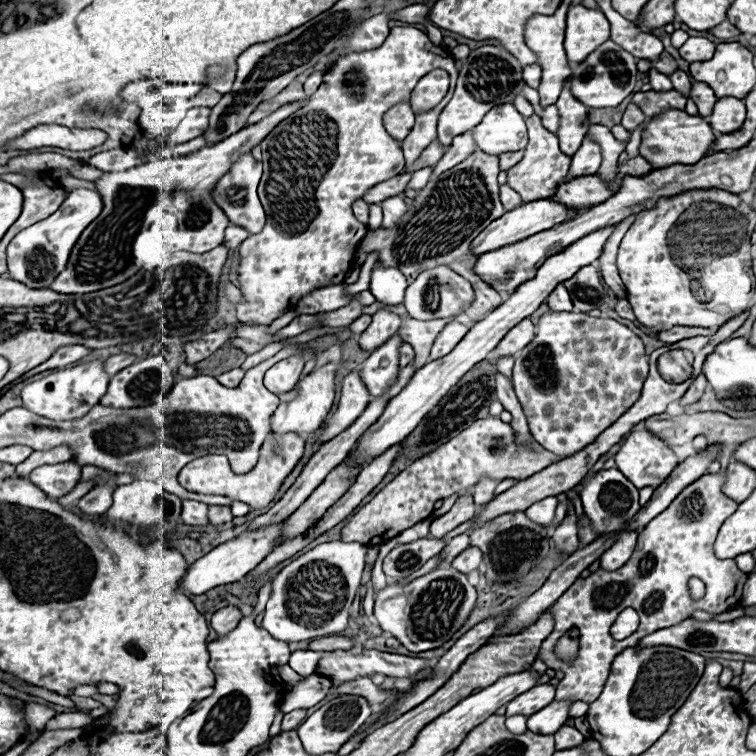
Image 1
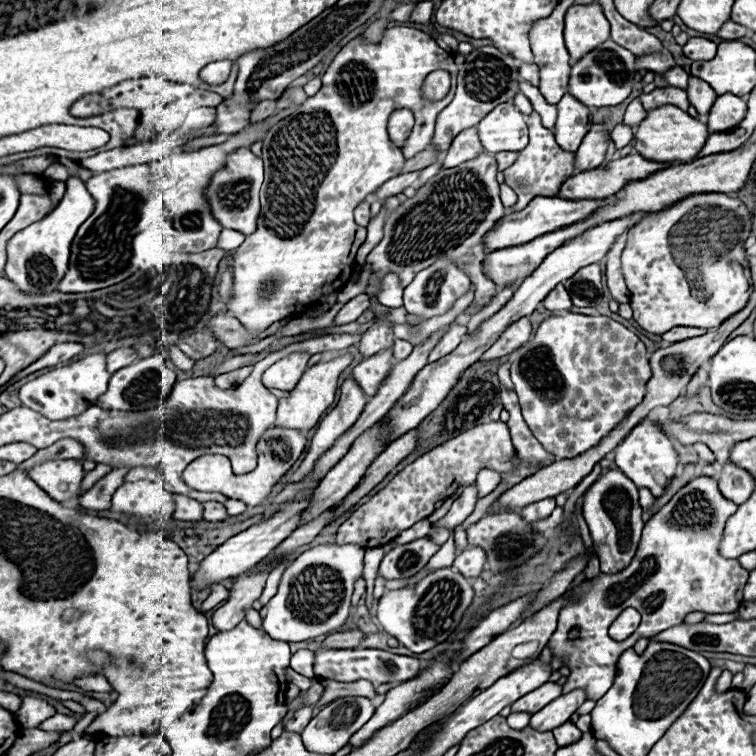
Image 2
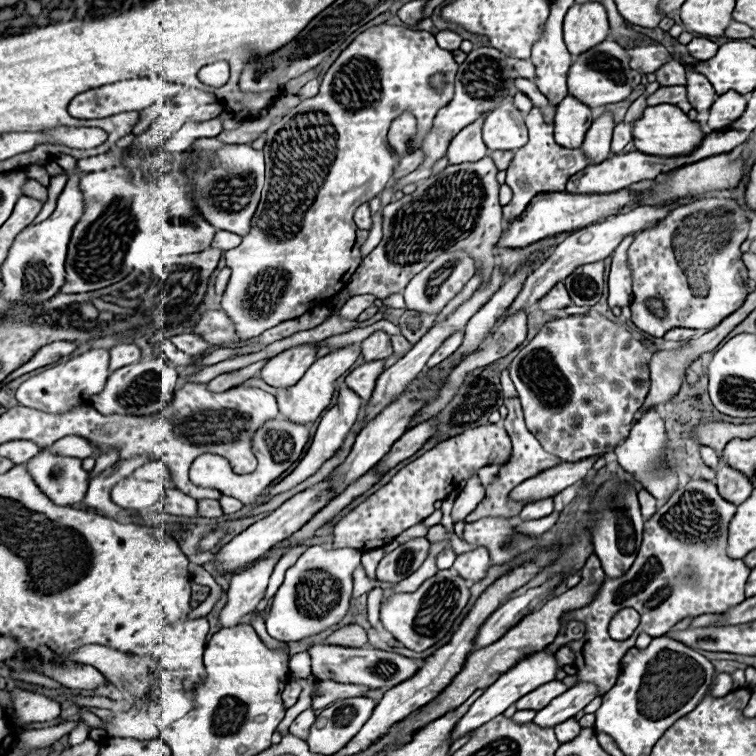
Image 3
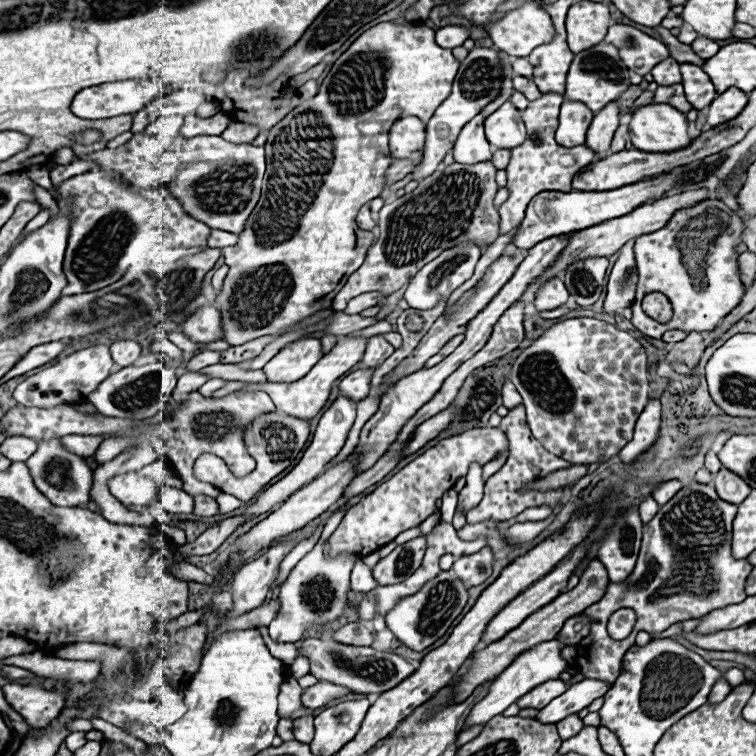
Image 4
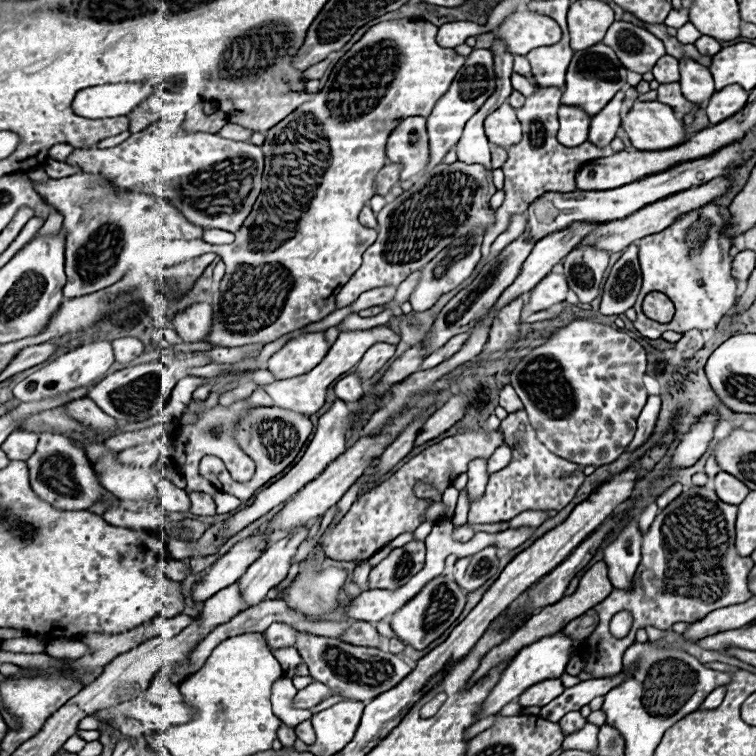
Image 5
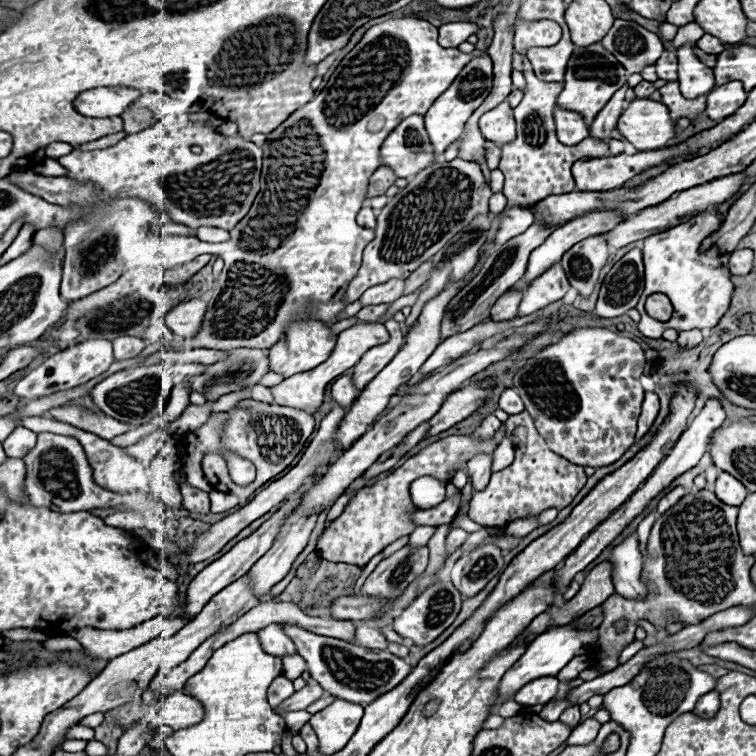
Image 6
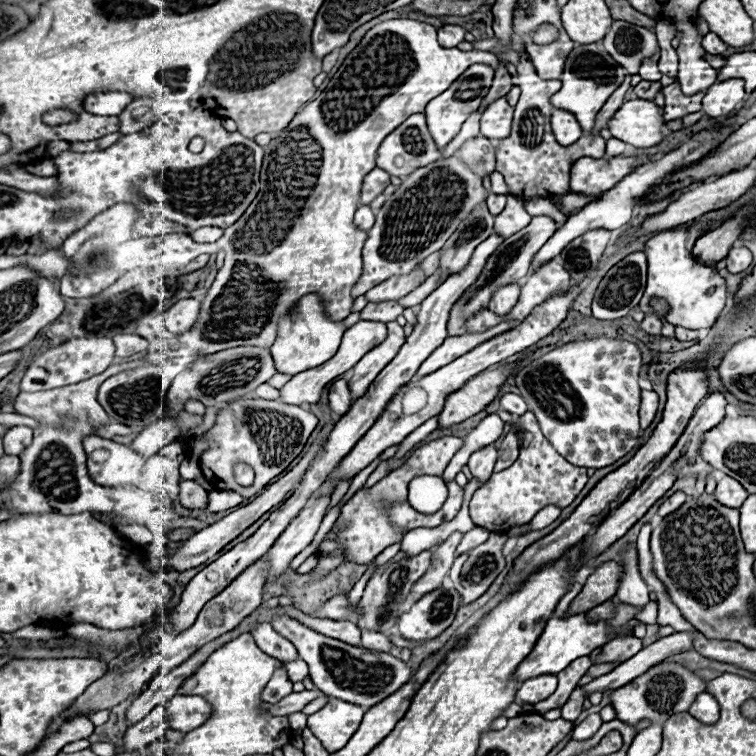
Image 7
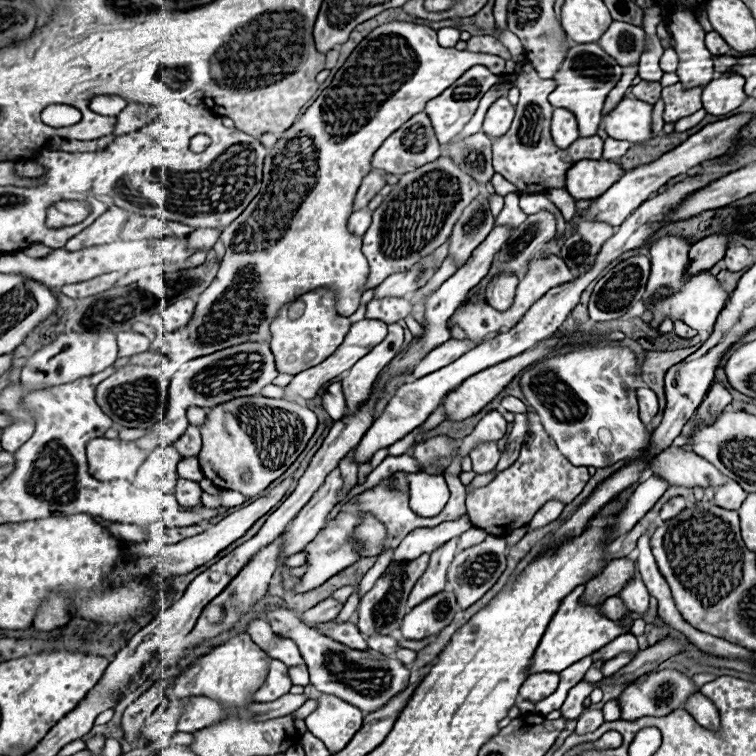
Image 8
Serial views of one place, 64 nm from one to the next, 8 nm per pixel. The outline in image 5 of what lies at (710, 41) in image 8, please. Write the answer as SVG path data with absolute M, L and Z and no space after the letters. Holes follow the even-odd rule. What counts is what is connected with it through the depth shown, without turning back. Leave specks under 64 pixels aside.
M702 36L702 38L698 38L698 40L696 40L696 48L698 48L700 54L704 54L704 56L714 56L714 54L718 54L718 52L722 50L720 42L718 42L716 38L712 38L712 36Z

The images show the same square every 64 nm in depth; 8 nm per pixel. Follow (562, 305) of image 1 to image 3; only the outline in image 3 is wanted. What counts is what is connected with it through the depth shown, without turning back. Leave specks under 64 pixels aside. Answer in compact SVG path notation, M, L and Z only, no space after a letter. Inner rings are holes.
M558 282L558 286L554 286L546 296L538 300L540 310L560 310L560 308L566 308L568 304L570 304L570 296L562 282Z

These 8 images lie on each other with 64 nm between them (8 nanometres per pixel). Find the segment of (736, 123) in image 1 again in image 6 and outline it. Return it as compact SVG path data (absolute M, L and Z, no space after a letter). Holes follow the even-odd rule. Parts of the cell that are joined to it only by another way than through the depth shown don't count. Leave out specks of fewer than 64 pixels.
M734 80L724 86L714 86L706 96L706 114L712 120L722 120L734 114L742 104L746 102L746 92L742 88L742 82Z

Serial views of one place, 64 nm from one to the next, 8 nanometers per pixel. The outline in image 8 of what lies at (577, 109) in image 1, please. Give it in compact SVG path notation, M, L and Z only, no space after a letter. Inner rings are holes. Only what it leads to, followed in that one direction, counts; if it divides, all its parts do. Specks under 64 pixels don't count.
M556 108L552 116L552 140L558 148L568 148L572 142L580 138L576 118L566 108Z

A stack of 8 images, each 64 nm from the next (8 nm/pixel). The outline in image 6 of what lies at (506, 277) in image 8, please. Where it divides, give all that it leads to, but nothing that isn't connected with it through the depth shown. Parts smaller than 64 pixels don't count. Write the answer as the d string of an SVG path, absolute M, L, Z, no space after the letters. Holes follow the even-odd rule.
M506 290L496 302L494 306L490 308L490 318L494 322L500 322L500 320L512 320L516 318L516 312L518 312L518 302L522 300L522 290Z

